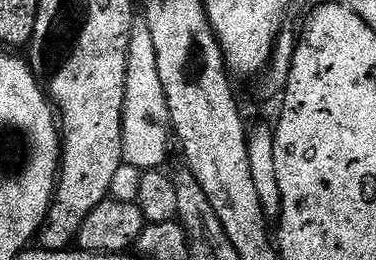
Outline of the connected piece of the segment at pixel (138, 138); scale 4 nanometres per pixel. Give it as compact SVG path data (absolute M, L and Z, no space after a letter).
M144 22L134 23L131 30L131 46L127 54L127 90L123 110L123 161L142 170L157 170L169 156L171 140L171 114L167 106L167 94L163 94L163 82L159 79L159 62L155 58L155 46L151 30Z

